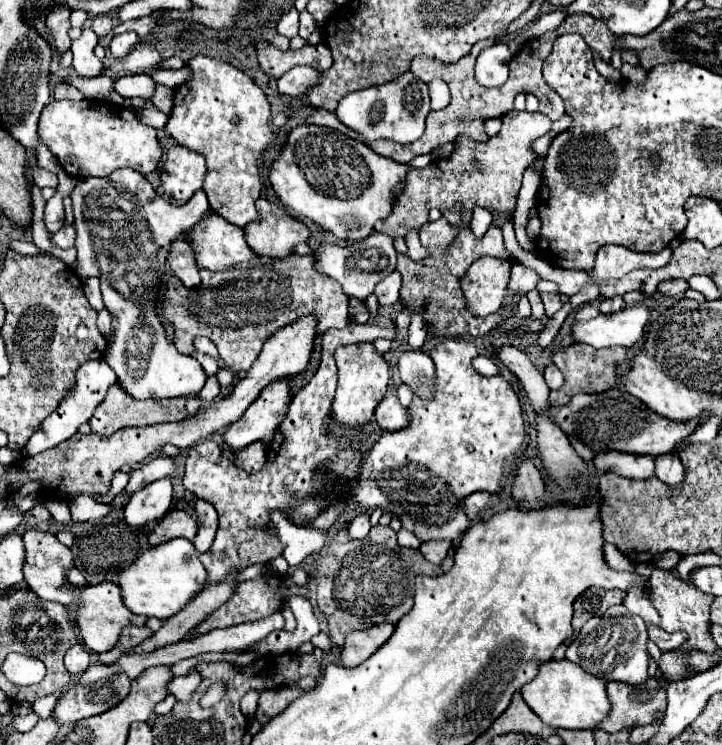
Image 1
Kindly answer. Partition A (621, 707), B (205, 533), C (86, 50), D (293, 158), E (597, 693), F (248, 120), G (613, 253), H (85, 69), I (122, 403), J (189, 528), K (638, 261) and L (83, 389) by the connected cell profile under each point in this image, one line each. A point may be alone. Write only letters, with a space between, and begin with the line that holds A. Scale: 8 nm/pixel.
A
B
C H
D
E
F
G K
I
J
L

